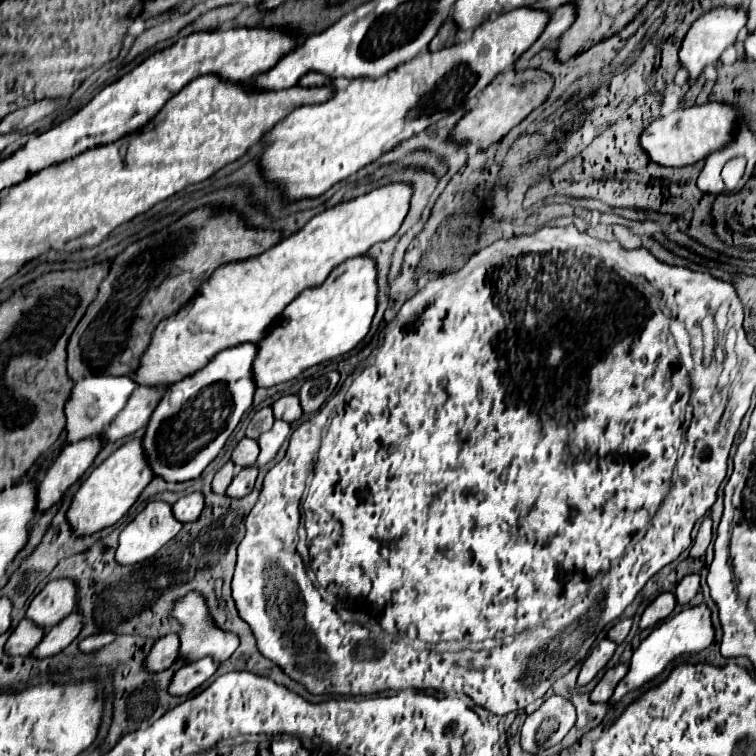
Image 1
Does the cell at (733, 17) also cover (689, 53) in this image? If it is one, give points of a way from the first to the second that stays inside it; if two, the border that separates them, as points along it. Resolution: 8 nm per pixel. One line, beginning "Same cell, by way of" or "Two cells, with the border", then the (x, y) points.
Same cell, by way of (706, 30)

